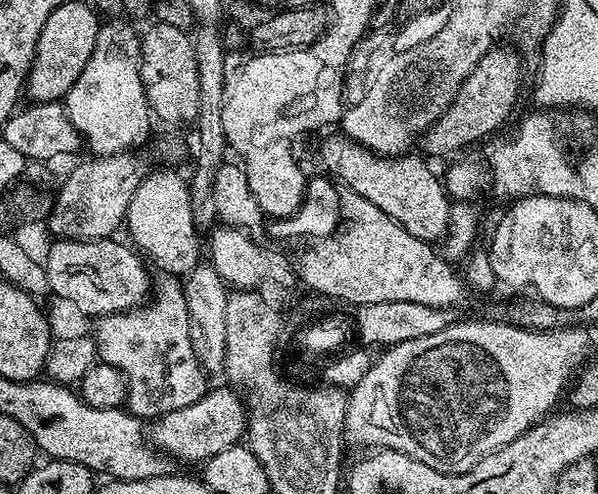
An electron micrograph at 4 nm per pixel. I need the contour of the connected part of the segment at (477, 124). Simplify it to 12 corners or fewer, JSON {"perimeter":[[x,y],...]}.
{"perimeter":[[521,55],[482,56],[425,155],[456,156],[503,131],[520,98]]}

